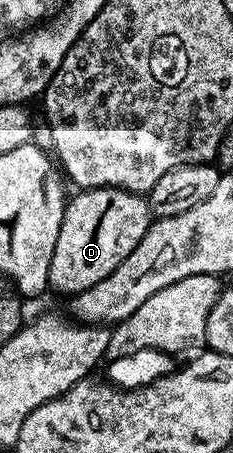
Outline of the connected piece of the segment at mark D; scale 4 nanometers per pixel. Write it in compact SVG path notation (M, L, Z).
M87 188L76 193L78 196L68 201L63 214L63 222L59 226L59 238L55 238L55 254L51 254L51 270L49 271L49 288L62 292L66 298L72 298L78 292L91 290L95 282L103 282L107 274L139 246L143 234L147 234L151 223L149 201L144 195L125 192L122 188Z

